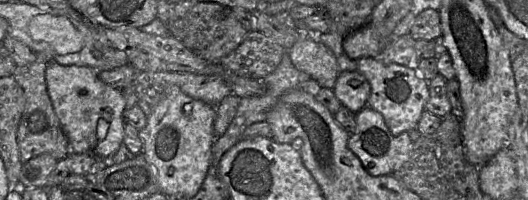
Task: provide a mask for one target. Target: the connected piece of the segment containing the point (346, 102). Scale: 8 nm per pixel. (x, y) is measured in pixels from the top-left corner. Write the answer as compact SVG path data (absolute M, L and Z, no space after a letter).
M358 71L341 72L332 90L342 106L354 113L367 107L371 93L369 82Z

